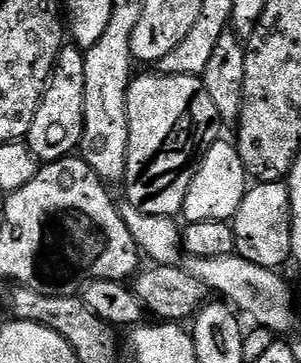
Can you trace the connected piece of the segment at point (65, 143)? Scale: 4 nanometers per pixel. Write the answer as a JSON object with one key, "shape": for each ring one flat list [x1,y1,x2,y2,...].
{"shape":[[75,46,61,48,52,77,48,79,48,88,44,92,42,102,38,106,38,114,34,114,34,123,26,137,29,152,35,154,37,161,51,162,63,160,73,155,79,149,80,139,84,133,84,111,86,110,86,66,84,65,84,52]]}

